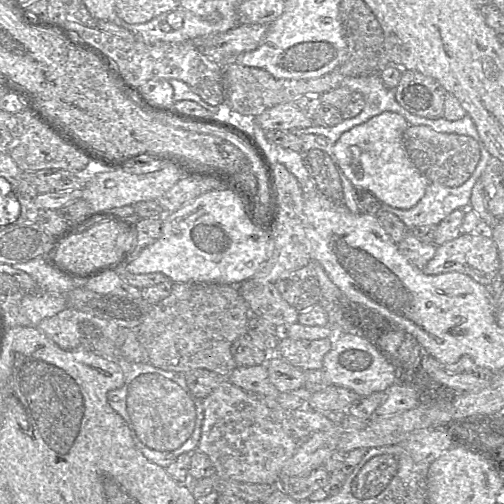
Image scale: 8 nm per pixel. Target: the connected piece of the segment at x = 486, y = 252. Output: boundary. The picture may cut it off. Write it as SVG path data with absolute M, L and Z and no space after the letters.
M461 234L438 246L422 272L426 275L460 272L489 287L499 268L498 250L491 237Z

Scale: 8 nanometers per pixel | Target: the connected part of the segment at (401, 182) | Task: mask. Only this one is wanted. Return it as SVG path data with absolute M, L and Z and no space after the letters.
M383 112L344 132L333 144L333 153L345 176L357 189L364 189L381 203L399 209L414 207L430 181L413 164L403 142L407 121L394 112Z

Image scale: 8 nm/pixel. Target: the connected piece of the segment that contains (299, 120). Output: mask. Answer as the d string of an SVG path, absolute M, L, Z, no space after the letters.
M283 103L266 109L254 118L254 123L268 132L271 130L288 131L308 128L313 126L315 121L292 103Z

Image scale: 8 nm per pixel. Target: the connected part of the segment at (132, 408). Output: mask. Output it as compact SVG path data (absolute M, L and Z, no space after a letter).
M148 362L124 363L125 382L122 387L108 392L109 405L126 422L133 441L142 454L151 462L167 468L182 453L193 453L201 437L204 418L201 398L192 394L186 383L185 373L164 370Z

